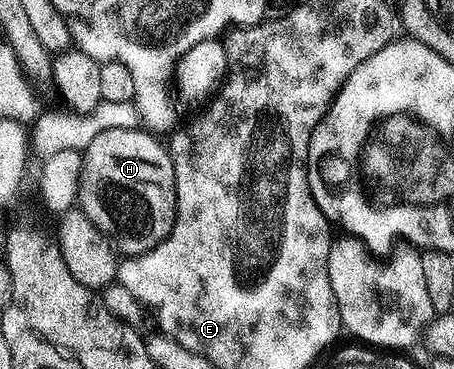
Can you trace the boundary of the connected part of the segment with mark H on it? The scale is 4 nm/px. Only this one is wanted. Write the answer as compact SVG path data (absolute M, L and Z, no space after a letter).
M113 129L112 131L101 133L94 137L90 146L84 150L84 176L81 179L80 192L81 211L87 219L94 222L99 232L106 234L111 242L126 255L146 253L152 247L159 245L172 231L174 220L176 219L176 203L178 202L178 196L176 195L176 179L174 178L174 164L170 158L170 150L163 142L161 145L161 143L157 141L159 140L157 136L151 135L149 132L146 132L147 134L142 132L143 131L139 131L138 129Z

